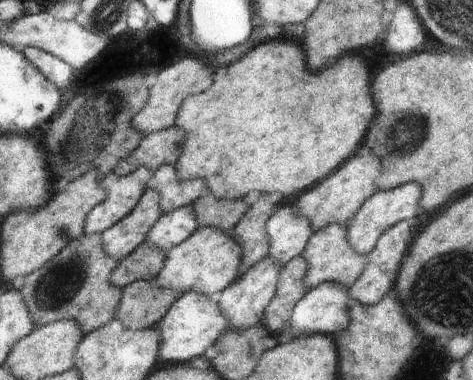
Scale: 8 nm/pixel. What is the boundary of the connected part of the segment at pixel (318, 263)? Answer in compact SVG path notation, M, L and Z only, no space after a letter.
M329 223L327 226L315 230L301 255L308 262L305 277L307 289L328 282L342 284L348 289L360 277L367 265L367 254L355 251L349 242L346 225L339 223Z

